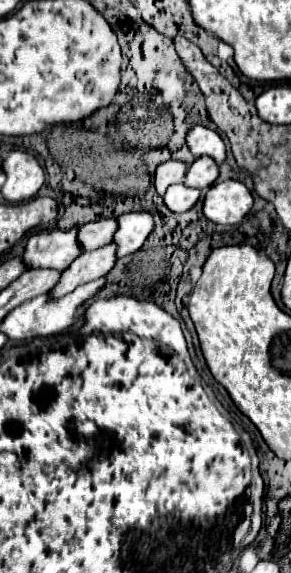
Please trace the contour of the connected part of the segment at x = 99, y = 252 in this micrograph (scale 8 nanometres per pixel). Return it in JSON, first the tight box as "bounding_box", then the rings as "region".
{"bounding_box":[51,242,117,296],"region":[[[113,242],[103,248],[83,252],[67,270],[63,270],[65,276],[61,276],[61,284],[57,284],[57,288],[53,288],[51,294],[53,296],[69,294],[81,284],[103,278],[117,262],[115,254],[117,254],[117,244],[113,244]]]}

